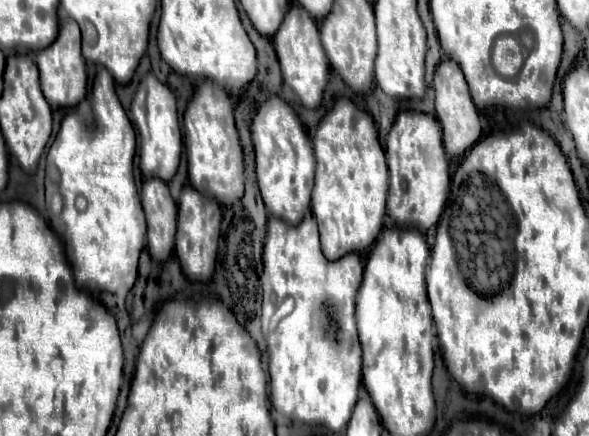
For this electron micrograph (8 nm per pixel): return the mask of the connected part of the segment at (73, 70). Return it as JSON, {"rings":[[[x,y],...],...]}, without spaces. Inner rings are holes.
{"rings":[[[60,16],[58,36],[36,56],[40,68],[40,86],[44,98],[56,108],[74,108],[86,96],[86,64],[80,54],[80,30],[74,20]]]}

